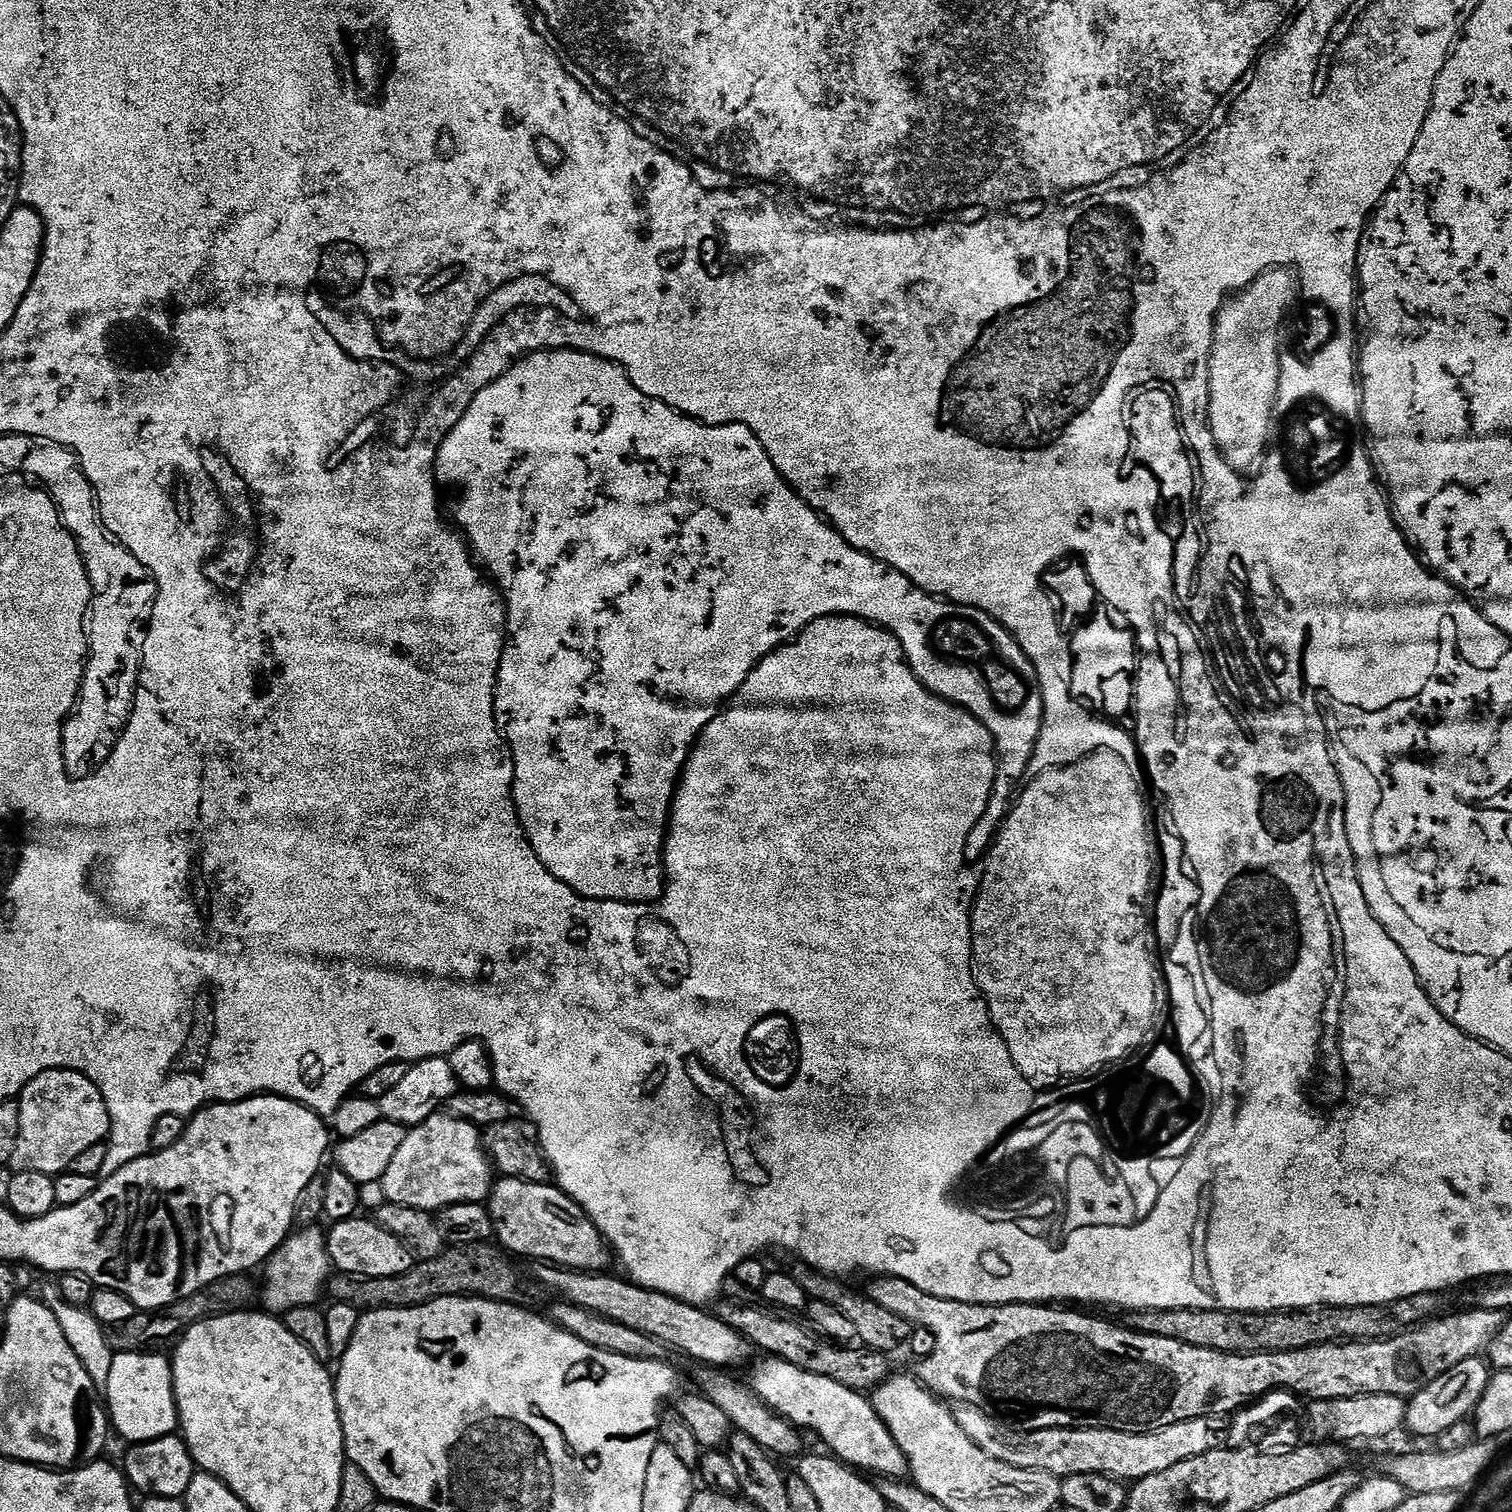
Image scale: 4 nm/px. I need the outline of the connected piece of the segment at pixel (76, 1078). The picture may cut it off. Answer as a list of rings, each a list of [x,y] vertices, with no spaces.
[[[52,1068],[48,1072],[38,1074],[20,1091],[20,1129],[18,1142],[14,1146],[11,1167],[18,1172],[38,1170],[38,1174],[46,1174],[53,1178],[69,1171],[78,1158],[89,1146],[105,1143],[112,1131],[112,1115],[102,1098],[102,1090],[90,1082],[80,1072],[71,1072],[65,1068]]]

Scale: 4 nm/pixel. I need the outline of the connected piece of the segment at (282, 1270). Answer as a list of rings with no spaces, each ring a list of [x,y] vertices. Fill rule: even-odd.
[[[304,1226],[299,1230],[293,1231],[288,1239],[268,1257],[263,1265],[264,1289],[259,1289],[258,1296],[264,1299],[262,1304],[263,1311],[269,1314],[283,1314],[294,1310],[298,1306],[316,1306],[321,1302],[320,1295],[325,1295],[326,1289],[330,1284],[330,1277],[333,1275],[332,1259],[328,1253],[328,1238],[323,1231],[319,1232],[319,1227]]]

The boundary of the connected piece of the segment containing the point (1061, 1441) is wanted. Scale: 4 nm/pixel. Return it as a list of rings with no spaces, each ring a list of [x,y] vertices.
[[[961,1403],[952,1408],[952,1417],[958,1426],[962,1426],[966,1438],[970,1438],[974,1446],[990,1454],[990,1458],[998,1458],[998,1462],[1006,1462],[1015,1468],[1048,1472],[1061,1478],[1074,1474],[1102,1474],[1121,1482],[1141,1480],[1150,1474],[1170,1470],[1170,1466],[1178,1466],[1178,1462],[1198,1458],[1198,1454],[1225,1447],[1231,1426],[1228,1416],[1199,1416],[1142,1434],[1109,1428],[1047,1428],[1022,1432],[999,1416],[986,1414],[973,1404]]]

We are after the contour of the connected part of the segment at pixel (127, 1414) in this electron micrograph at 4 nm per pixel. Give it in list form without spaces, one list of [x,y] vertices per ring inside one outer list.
[[[155,1351],[146,1352],[116,1352],[112,1357],[110,1378],[106,1385],[106,1411],[111,1424],[122,1439],[127,1442],[143,1442],[157,1440],[163,1436],[171,1436],[177,1431],[180,1416],[176,1413],[176,1399],[172,1385],[172,1361],[167,1355],[157,1354]]]

